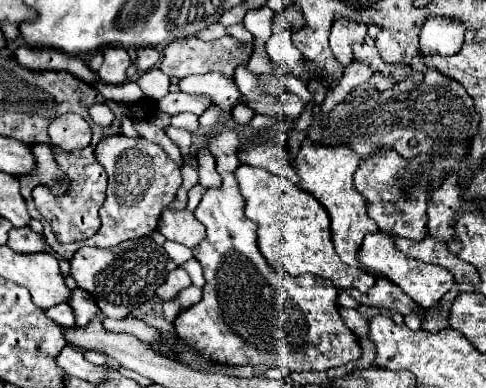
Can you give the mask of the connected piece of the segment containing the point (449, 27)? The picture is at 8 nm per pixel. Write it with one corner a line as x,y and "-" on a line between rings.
429,16
421,28
419,50
423,56
451,56
463,46
465,28
445,16

